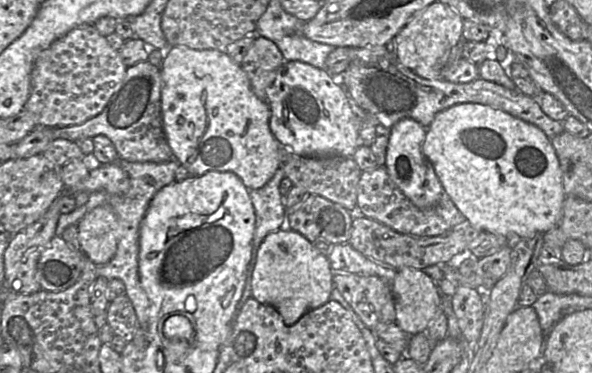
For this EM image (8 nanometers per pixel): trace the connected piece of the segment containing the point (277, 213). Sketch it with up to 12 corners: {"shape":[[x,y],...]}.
{"shape":[[278,168],[263,187],[249,190],[256,218],[252,250],[286,227]]}

